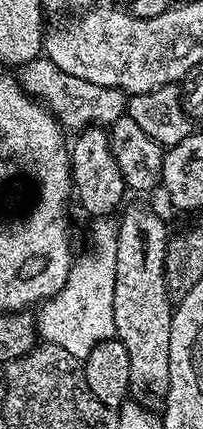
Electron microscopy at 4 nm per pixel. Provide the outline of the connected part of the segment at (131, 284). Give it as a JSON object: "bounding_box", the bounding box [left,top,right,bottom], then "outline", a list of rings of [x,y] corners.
{"bounding_box":[114,205,174,399],"outline":[[[130,205],[123,210],[124,218],[121,216],[118,221],[118,263],[114,275],[115,340],[120,341],[122,347],[126,347],[126,355],[130,355],[132,389],[162,399],[170,387],[170,323],[174,308],[164,274],[170,232],[154,210]]]}

